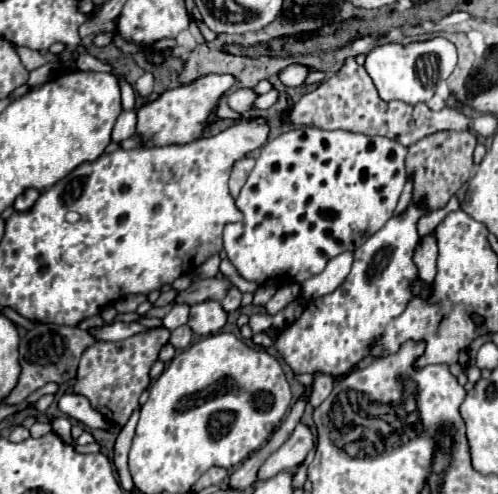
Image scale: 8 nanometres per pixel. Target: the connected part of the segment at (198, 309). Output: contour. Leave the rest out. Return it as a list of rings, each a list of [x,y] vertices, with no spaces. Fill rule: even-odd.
[[[207,300],[191,306],[189,326],[199,336],[211,336],[217,334],[227,322],[227,312],[221,308],[219,302]]]

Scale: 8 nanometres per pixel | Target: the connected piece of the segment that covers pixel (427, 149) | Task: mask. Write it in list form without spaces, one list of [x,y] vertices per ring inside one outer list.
[[[435,132],[427,138],[421,138],[407,152],[407,180],[413,180],[413,202],[427,206],[429,212],[445,208],[449,198],[471,178],[475,168],[473,150],[477,146],[477,136],[471,132]]]

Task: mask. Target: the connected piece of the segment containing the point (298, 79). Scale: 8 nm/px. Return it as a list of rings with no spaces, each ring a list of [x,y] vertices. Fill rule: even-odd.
[[[291,64],[291,66],[287,66],[285,70],[279,72],[279,80],[281,80],[283,86],[291,86],[291,88],[295,88],[295,86],[301,86],[301,84],[305,82],[307,74],[309,74],[309,68],[307,68],[307,66]]]

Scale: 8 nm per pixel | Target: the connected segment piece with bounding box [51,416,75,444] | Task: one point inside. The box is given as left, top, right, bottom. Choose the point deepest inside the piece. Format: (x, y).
(62, 426)

